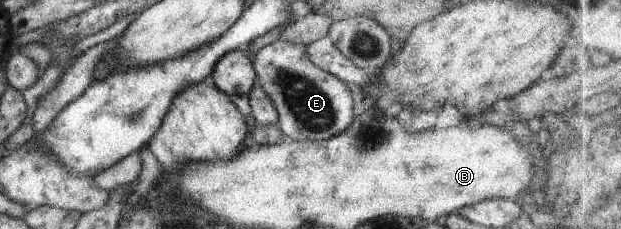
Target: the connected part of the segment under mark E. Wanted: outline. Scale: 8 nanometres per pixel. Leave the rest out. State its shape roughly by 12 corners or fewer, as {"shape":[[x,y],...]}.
{"shape":[[307,45],[251,57],[258,87],[292,140],[341,134],[358,106]]}

